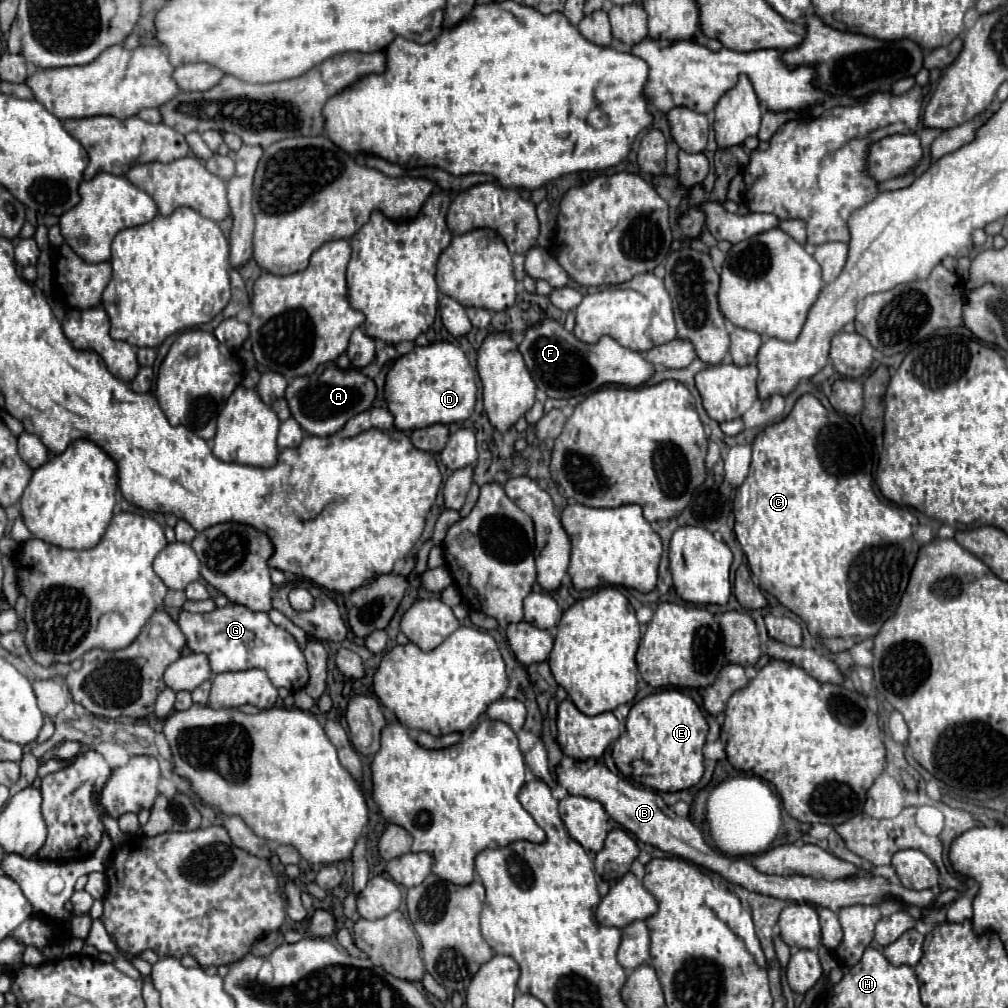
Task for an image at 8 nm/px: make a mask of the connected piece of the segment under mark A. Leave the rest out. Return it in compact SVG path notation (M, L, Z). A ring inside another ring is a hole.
M330 363L322 369L322 373L304 375L304 377L296 377L294 381L290 381L284 397L288 401L292 417L298 421L298 425L306 433L316 435L316 437L328 437L336 433L338 429L342 429L342 425L350 417L366 411L372 405L376 397L376 385L358 369L348 369L346 373L338 369L338 365Z

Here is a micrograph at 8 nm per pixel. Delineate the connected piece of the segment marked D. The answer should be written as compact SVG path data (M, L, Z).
M434 343L428 347L414 347L414 351L396 359L394 367L388 371L388 377L386 377L384 397L386 397L390 413L394 415L396 429L412 431L412 429L422 429L422 427L436 425L436 423L450 425L450 423L466 421L474 411L476 391L478 391L476 371L470 367L464 351L452 343Z

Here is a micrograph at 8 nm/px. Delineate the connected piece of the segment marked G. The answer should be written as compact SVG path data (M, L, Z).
M228 603L222 609L214 609L210 613L188 613L188 611L180 611L178 613L178 627L182 629L182 633L186 635L186 645L192 653L204 653L208 657L212 675L224 673L224 671L246 671L246 669L262 669L266 671L266 675L270 677L270 681L276 687L286 687L290 691L298 691L308 683L308 669L306 669L306 659L304 653L300 651L298 643L294 641L294 637L276 627L270 619L268 613L256 613L250 611L244 605L238 603Z

